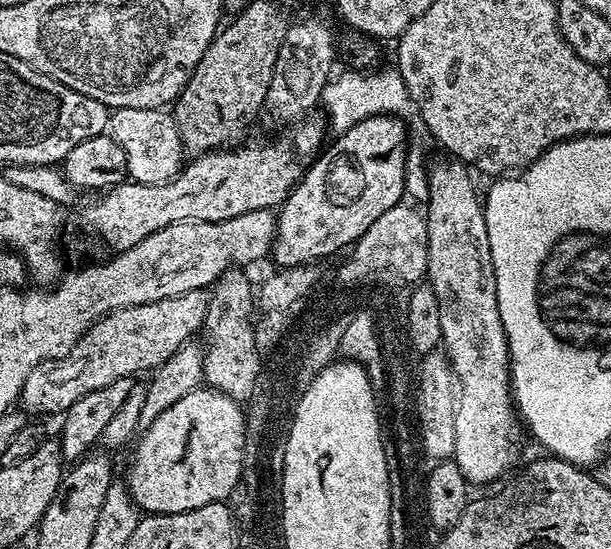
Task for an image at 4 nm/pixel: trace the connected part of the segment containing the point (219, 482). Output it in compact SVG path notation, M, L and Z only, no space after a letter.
M208 387L193 389L191 393L184 395L184 399L180 399L180 403L172 403L168 411L164 411L141 430L133 446L135 449L134 458L130 461L130 474L124 478L130 498L146 515L183 513L196 507L204 507L208 503L225 502L241 479L238 453L243 439L244 426L238 409L234 409L230 401L218 397Z

